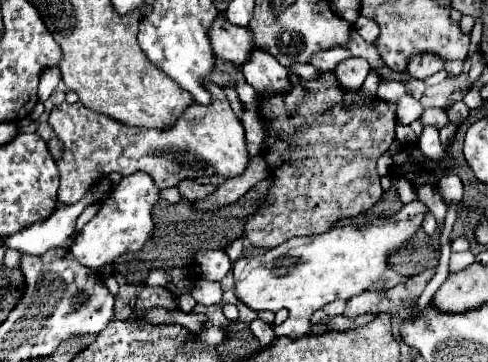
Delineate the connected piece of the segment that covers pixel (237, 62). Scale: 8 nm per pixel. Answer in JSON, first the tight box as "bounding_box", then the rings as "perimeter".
{"bounding_box":[211,18,255,66],"perimeter":[[[221,18],[213,22],[211,38],[217,58],[231,62],[233,66],[243,66],[255,48],[253,32],[247,26],[235,26]]]}

